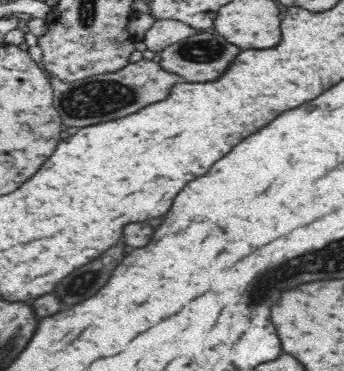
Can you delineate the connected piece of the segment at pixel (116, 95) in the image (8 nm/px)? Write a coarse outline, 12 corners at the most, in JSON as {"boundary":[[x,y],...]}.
{"boundary":[[153,60],[75,82],[51,77],[61,123],[86,127],[184,82]]}

